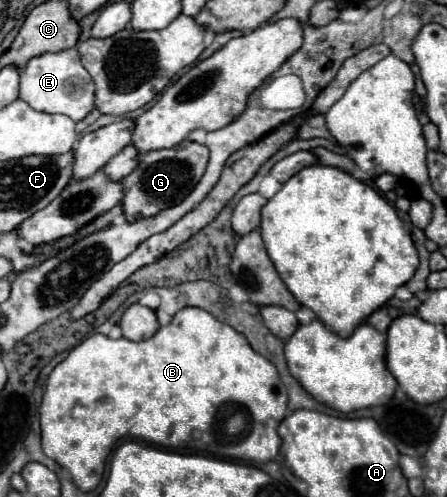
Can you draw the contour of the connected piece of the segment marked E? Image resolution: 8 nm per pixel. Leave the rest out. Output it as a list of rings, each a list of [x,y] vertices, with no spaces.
[[[65,49],[57,53],[43,53],[31,57],[27,67],[21,69],[21,91],[19,97],[27,101],[33,109],[45,113],[63,113],[73,121],[81,121],[95,107],[95,83],[87,69],[81,65],[79,51]]]

